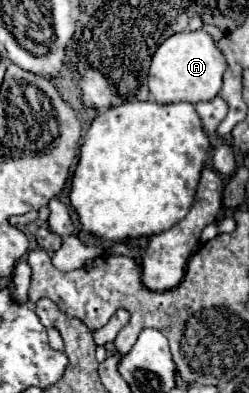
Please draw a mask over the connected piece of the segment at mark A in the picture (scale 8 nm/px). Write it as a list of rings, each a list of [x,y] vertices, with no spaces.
[[[182,31],[168,37],[154,53],[148,71],[150,97],[156,103],[200,103],[218,95],[224,75],[224,55],[216,51],[216,41],[204,31]]]

